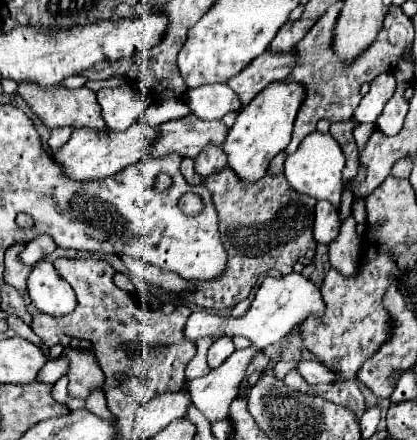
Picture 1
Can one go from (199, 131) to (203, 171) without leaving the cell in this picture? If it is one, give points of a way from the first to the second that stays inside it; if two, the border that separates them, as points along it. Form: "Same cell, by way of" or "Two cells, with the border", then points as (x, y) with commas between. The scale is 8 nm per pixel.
Two cells, with the border (194, 159), (197, 158), (197, 156), (199, 156), (199, 154), (206, 148), (211, 148), (211, 146), (221, 146)

